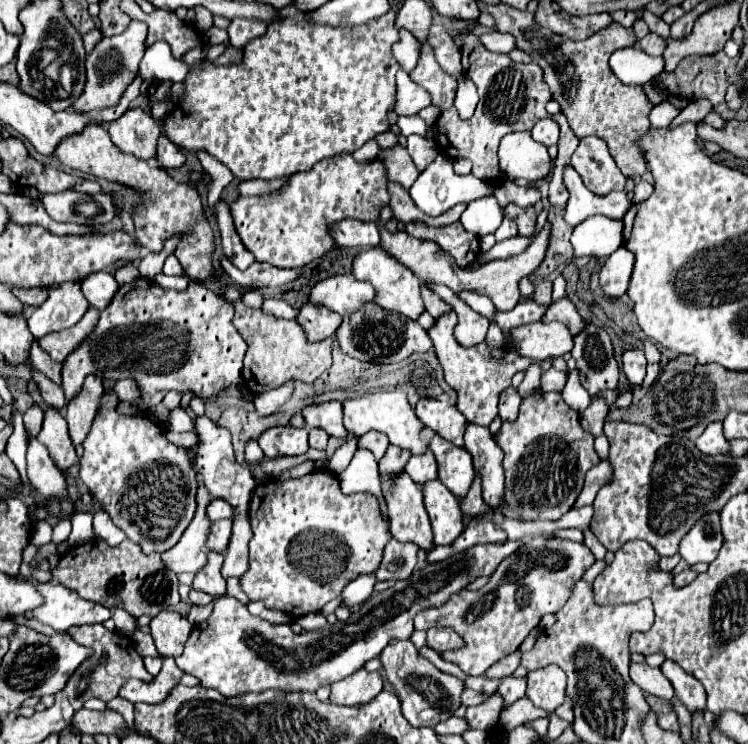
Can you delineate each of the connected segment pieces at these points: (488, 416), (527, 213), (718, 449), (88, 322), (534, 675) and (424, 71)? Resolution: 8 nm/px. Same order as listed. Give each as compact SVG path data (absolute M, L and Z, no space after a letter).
M454 312L444 314L436 320L436 326L428 330L436 356L444 368L444 380L448 386L452 386L458 394L458 410L468 418L470 424L478 426L490 426L490 422L498 416L498 400L500 394L510 386L512 376L516 372L524 372L526 366L530 366L530 360L518 356L512 348L488 348L486 342L476 344L472 348L464 348L454 338L454 326L458 322L458 316Z
M506 206L504 212L506 212L506 216L510 216L512 220L516 220L516 224L518 224L518 236L532 236L532 234L534 234L536 218L538 218L534 206L528 206L528 208Z
M712 422L708 424L708 428L704 430L704 434L696 440L696 448L702 454L730 454L730 442L724 438L722 432L722 422Z
M90 308L76 326L72 326L72 328L68 328L68 330L62 330L62 332L52 332L52 334L40 338L40 340L38 340L38 342L40 342L40 348L42 348L44 352L48 352L52 360L64 362L66 356L68 356L76 346L80 346L80 340L84 340L84 338L92 332L96 320L98 320L98 310L96 310L96 308Z
M546 666L528 674L528 698L534 706L554 712L566 698L566 676L562 668Z
M428 42L422 44L418 64L410 72L410 78L422 88L426 88L432 94L432 104L438 104L442 110L454 104L456 80L438 66L434 50Z

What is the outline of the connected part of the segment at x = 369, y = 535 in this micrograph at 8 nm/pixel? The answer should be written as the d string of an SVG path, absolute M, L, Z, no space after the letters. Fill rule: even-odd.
M316 470L312 474L306 474L304 478L300 480L288 480L288 482L278 482L278 480L268 480L266 484L260 484L254 494L252 494L252 502L250 502L250 524L252 524L252 540L250 540L250 570L240 578L242 582L242 588L244 592L248 594L250 600L262 600L268 608L276 608L276 610L282 610L284 614L292 616L292 618L300 618L304 614L310 614L310 612L320 612L332 598L340 596L344 586L348 582L352 582L354 578L358 578L360 574L372 574L376 572L376 568L380 566L382 562L382 552L384 552L384 546L388 544L388 540L392 538L390 534L390 524L384 520L382 516L382 510L380 510L380 502L376 496L364 496L364 494L352 494L352 496L346 496L340 492L340 484L338 484L338 478L326 470Z

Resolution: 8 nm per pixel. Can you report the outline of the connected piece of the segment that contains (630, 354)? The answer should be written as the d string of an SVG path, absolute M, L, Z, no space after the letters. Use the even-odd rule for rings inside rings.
M638 348L624 352L622 364L624 364L624 374L626 374L628 382L634 386L642 386L644 376L646 376L646 364L648 364L644 358L644 352Z

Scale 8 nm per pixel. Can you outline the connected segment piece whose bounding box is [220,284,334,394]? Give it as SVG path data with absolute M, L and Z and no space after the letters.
M222 284L220 286L224 292L224 298L232 302L236 308L234 312L234 326L238 332L244 336L248 342L246 358L244 358L244 368L242 368L242 378L244 384L252 394L260 394L270 388L278 388L290 378L298 378L302 382L314 382L324 370L330 368L332 364L332 338L320 340L320 342L308 342L304 336L304 330L296 320L282 320L270 314L264 314L254 308L246 308L242 304L242 290L236 286Z

